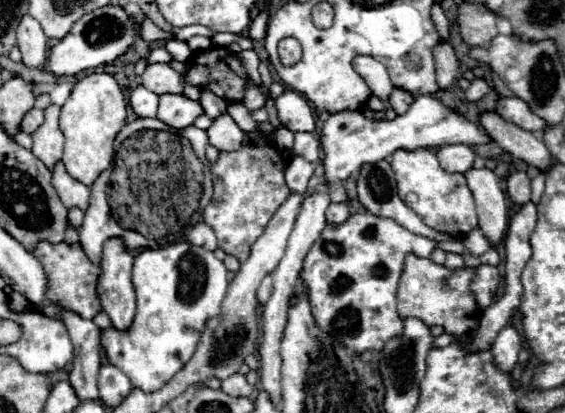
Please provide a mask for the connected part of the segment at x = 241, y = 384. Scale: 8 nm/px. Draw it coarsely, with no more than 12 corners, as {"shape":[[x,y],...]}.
{"shape":[[238,373],[222,381],[230,397],[250,397],[254,389]]}

